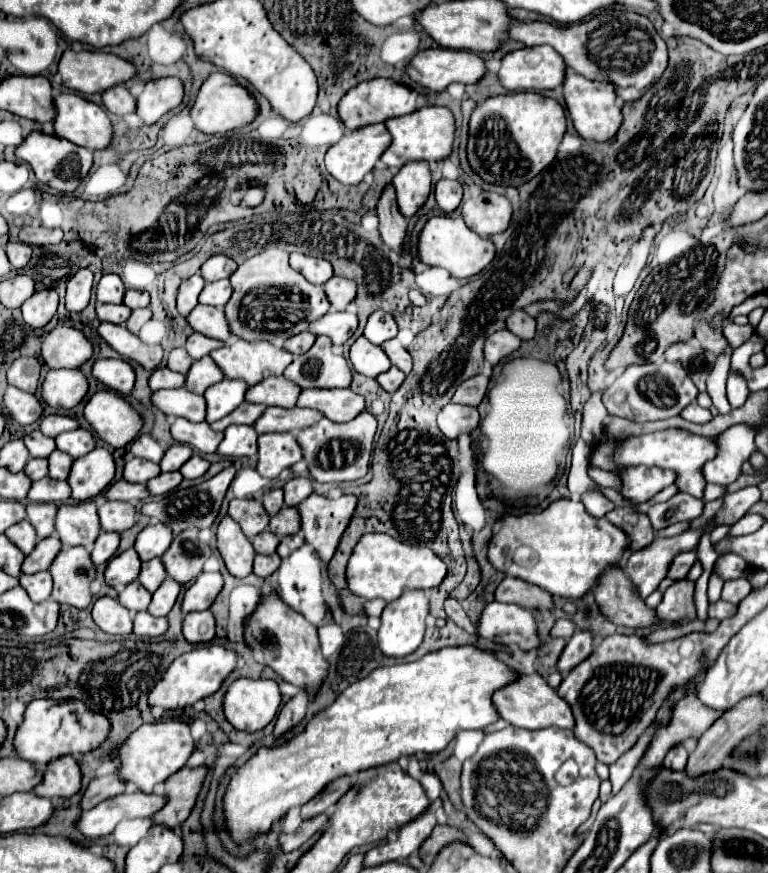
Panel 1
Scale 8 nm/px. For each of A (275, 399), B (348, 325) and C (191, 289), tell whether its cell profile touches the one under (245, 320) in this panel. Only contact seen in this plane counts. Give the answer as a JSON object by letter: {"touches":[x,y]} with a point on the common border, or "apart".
{"A":"apart","B":{"touches":[317,319]},"C":"apart"}

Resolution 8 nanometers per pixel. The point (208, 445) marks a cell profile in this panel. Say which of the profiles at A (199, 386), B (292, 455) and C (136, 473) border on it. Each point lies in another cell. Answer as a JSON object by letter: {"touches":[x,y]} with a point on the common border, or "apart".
{"A":"apart","B":"apart","C":"apart"}

